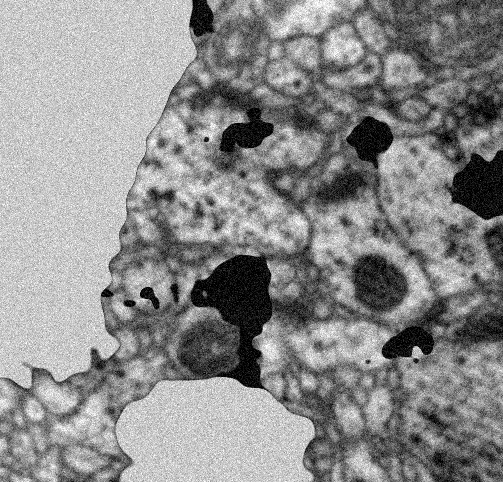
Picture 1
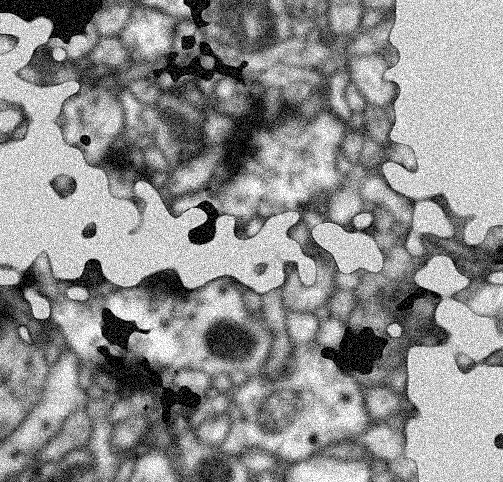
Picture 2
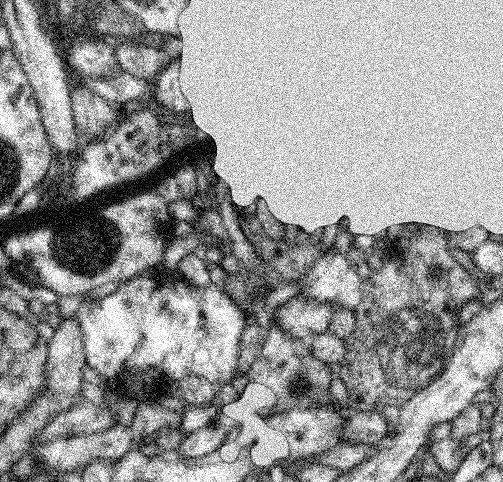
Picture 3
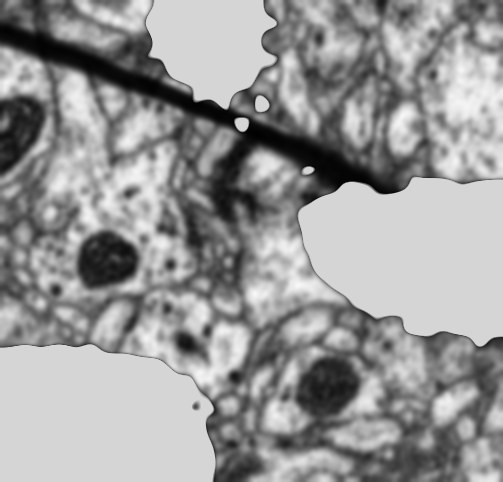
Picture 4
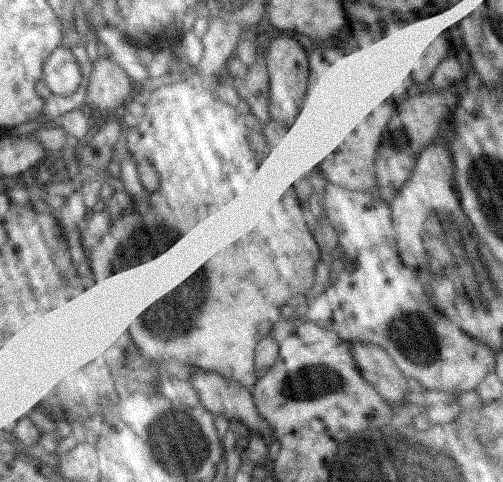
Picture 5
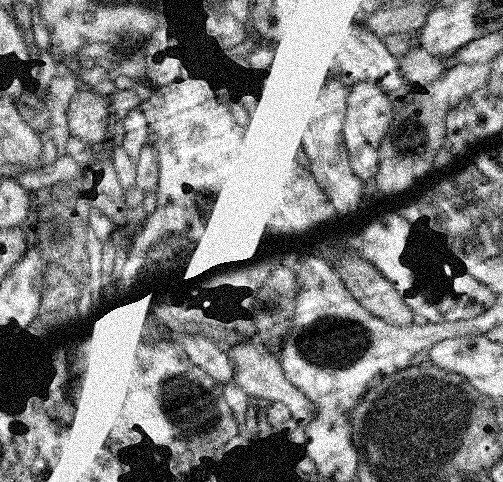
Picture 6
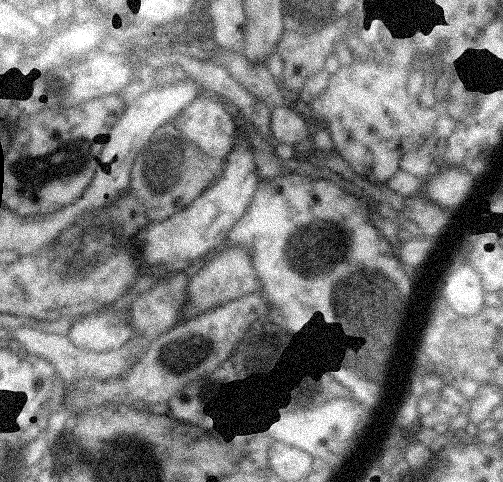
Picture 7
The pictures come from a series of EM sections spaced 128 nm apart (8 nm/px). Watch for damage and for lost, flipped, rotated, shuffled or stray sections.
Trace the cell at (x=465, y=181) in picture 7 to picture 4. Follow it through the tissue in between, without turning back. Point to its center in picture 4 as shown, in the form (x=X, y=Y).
(x=357, y=122)

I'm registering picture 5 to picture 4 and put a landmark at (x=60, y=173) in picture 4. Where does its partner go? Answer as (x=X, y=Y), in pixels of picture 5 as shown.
(x=456, y=248)

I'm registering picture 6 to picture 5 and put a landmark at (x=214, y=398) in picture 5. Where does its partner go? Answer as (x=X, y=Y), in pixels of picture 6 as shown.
(x=223, y=354)

